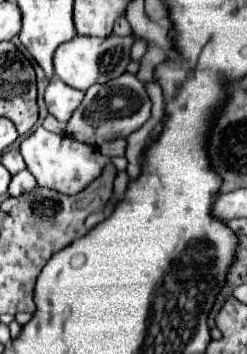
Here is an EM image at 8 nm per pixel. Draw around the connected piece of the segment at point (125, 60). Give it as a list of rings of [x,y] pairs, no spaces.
[[[76,36],[74,40],[62,44],[54,56],[54,70],[60,80],[76,90],[88,90],[92,84],[106,84],[112,78],[118,78],[126,72],[130,64],[130,48],[134,36],[108,36],[108,38],[86,38]]]

